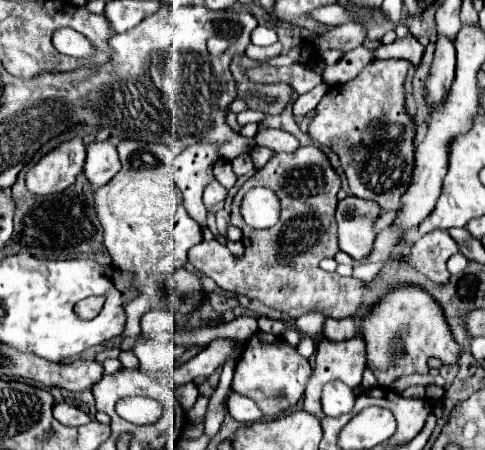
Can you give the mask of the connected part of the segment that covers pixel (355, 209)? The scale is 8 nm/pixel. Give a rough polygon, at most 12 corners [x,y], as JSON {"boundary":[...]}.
{"boundary":[[356,196],[336,210],[340,250],[354,260],[372,250],[380,208]]}

